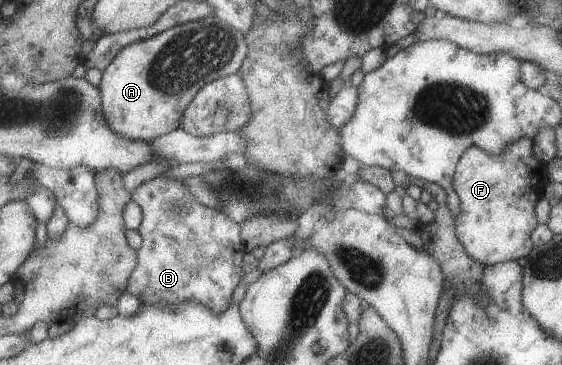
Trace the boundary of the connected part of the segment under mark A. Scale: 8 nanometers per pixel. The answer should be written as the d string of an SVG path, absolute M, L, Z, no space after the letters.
M218 16L194 20L167 29L164 33L146 41L128 45L112 65L103 71L100 85L103 97L104 117L118 135L136 141L151 142L164 134L178 129L186 109L206 85L232 74L238 74L245 59L249 56L246 34L224 23Z

